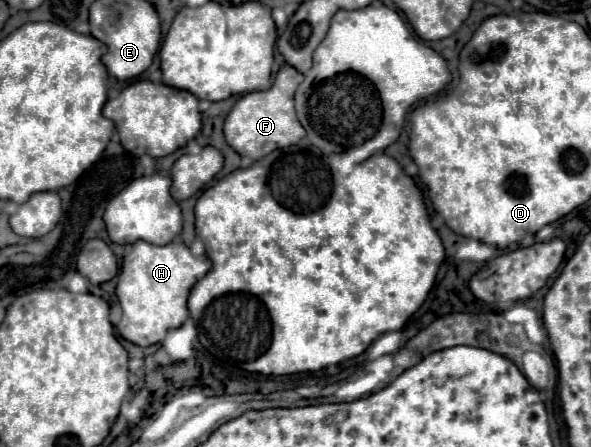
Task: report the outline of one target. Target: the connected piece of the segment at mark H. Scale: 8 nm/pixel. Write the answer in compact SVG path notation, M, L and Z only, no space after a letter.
M138 240L132 244L132 250L122 260L122 272L116 286L116 296L122 308L122 320L118 324L118 332L124 340L138 346L152 346L162 342L170 328L180 328L188 318L188 294L196 280L202 280L212 268L212 262L206 256L194 256L186 244L170 242L166 246L154 246L150 242Z

